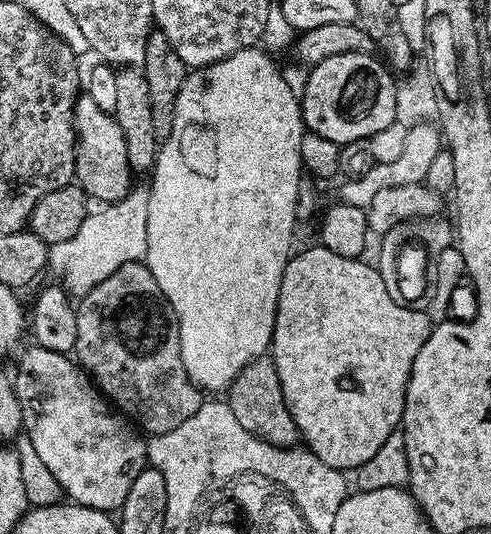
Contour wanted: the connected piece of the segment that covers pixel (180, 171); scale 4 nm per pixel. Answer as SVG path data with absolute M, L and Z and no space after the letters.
M262 47L242 48L224 60L210 64L208 68L192 71L177 94L177 110L173 114L173 130L162 141L155 154L155 166L149 173L149 230L147 231L147 255L145 263L157 278L157 286L165 294L168 306L175 311L181 338L181 362L194 382L195 387L204 393L222 393L231 387L232 382L245 370L253 358L264 355L271 347L271 335L277 314L277 298L281 290L281 274L292 255L291 243L295 240L296 216L298 214L298 187L305 178L301 160L301 140L305 131L303 106L300 97L289 90L285 82L283 68L270 51L262 52Z

